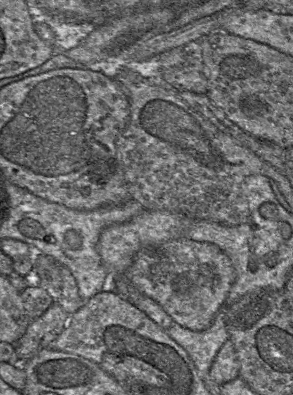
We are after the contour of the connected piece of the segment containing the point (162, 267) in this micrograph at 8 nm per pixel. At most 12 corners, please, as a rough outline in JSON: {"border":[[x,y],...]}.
{"border":[[217,245],[140,249],[125,277],[173,322],[211,325],[236,271]]}

